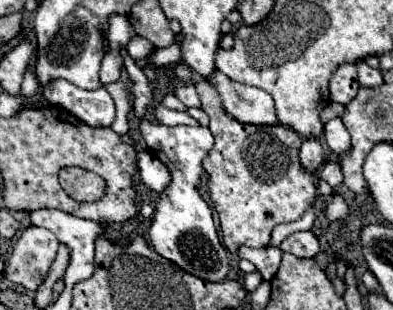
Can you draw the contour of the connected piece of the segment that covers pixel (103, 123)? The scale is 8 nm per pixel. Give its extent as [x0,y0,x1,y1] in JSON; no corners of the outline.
[43,79,115,127]

